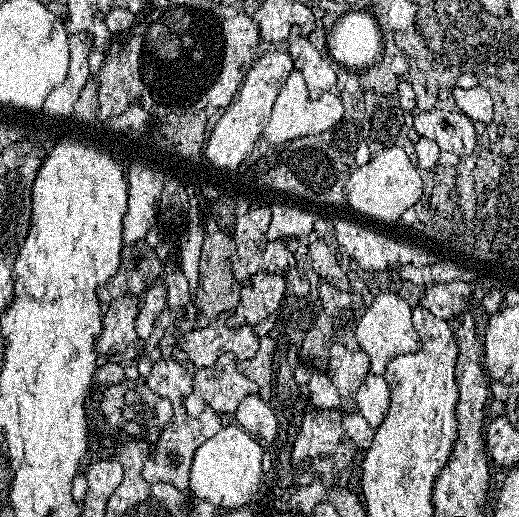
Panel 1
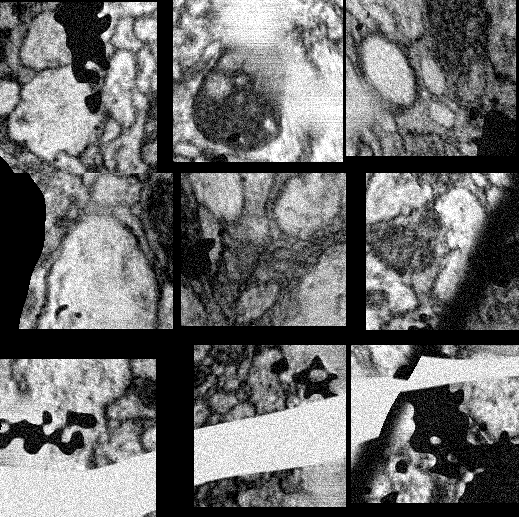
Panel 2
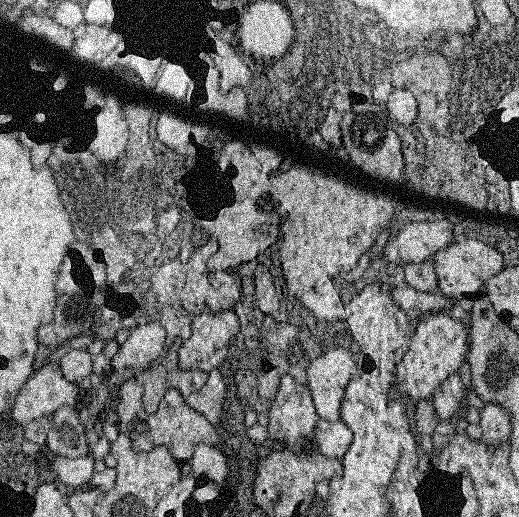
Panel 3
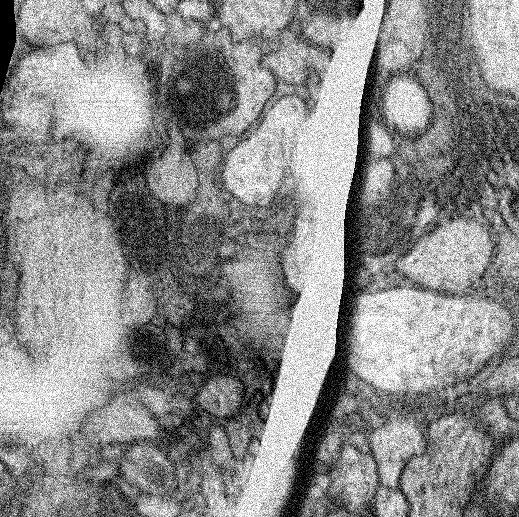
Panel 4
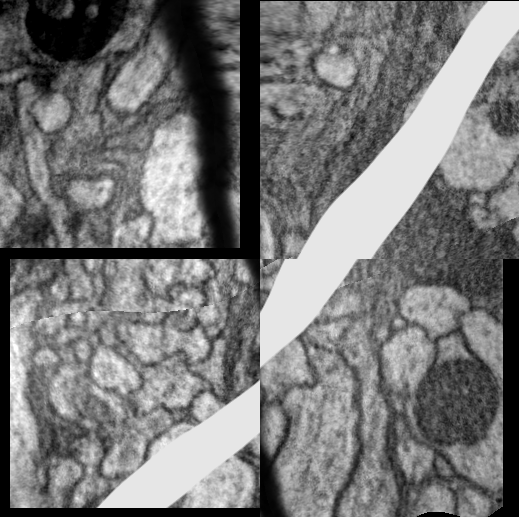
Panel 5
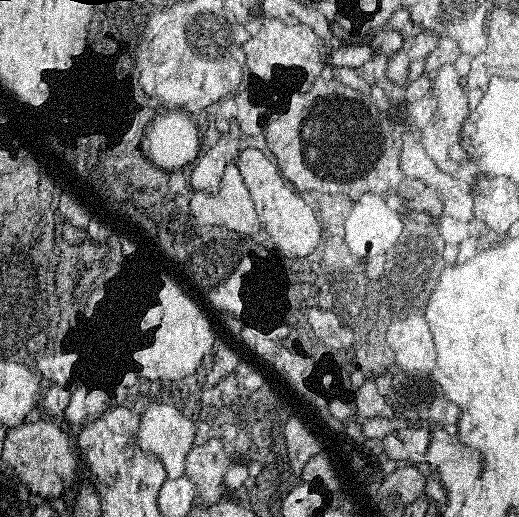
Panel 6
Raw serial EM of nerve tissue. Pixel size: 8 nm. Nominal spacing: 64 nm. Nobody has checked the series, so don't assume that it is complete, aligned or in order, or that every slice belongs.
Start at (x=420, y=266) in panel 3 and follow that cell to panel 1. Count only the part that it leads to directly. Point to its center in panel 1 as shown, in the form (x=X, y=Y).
(x=493, y=302)

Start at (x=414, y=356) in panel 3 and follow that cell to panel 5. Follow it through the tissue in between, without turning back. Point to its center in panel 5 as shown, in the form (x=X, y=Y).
(x=406, y=357)

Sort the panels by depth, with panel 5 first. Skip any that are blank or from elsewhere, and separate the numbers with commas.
5, 1, 2, 6, 4, 3

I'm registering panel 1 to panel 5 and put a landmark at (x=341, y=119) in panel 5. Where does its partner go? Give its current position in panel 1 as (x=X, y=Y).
(x=487, y=153)

